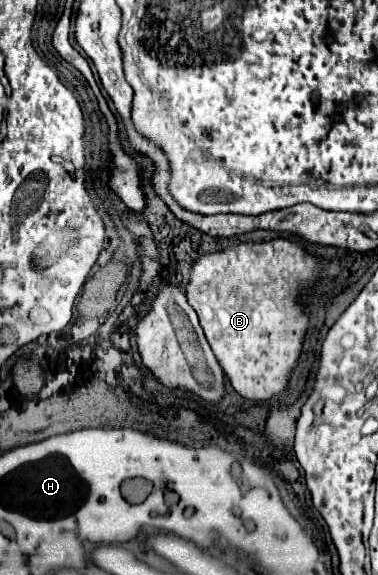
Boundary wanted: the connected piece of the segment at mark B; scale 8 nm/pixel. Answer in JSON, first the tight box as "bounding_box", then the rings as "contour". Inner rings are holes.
{"bounding_box":[186,238,342,400],"contour":[[[276,238],[270,242],[250,246],[240,244],[222,252],[204,254],[192,264],[190,278],[186,282],[188,304],[196,310],[200,326],[204,328],[218,364],[226,372],[232,388],[242,398],[270,400],[288,388],[292,368],[302,354],[303,339],[310,320],[310,309],[302,306],[299,300],[301,286],[307,286],[308,280],[318,276],[322,276],[325,282],[335,278],[342,270],[339,260],[330,261],[326,270],[318,270],[318,261],[316,256],[307,252],[302,243]]]}

